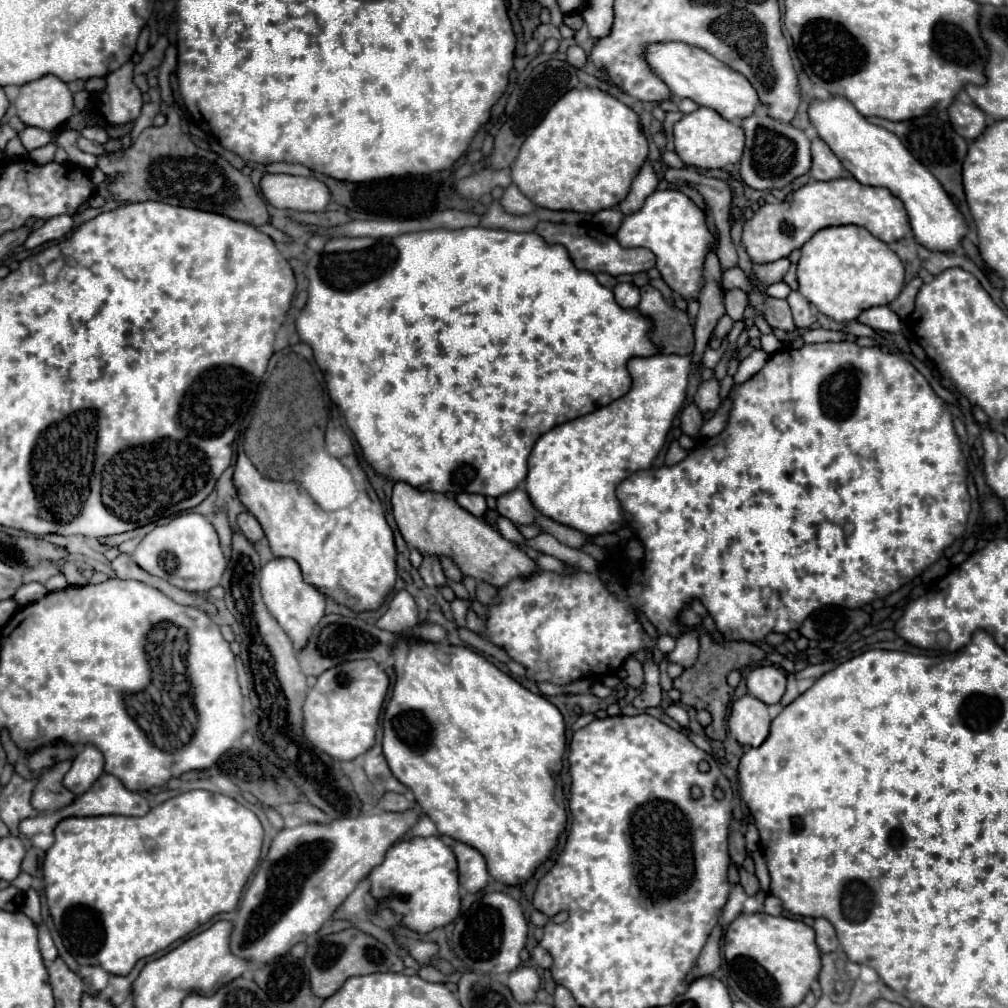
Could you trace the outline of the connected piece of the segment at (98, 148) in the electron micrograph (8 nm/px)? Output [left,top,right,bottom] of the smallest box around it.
[78,136,106,156]

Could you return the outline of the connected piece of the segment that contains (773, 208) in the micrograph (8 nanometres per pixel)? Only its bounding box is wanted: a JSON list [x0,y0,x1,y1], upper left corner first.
[742,178,910,264]

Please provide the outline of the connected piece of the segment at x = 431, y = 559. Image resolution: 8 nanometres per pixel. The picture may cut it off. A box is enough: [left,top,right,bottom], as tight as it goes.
[420,556,446,588]

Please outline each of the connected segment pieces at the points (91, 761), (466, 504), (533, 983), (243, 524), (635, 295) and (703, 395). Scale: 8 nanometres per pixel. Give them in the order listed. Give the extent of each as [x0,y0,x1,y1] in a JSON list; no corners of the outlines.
[[64,746,104,796],[456,494,486,518],[508,966,540,1002],[238,512,264,544],[614,284,640,308],[694,378,720,414]]

